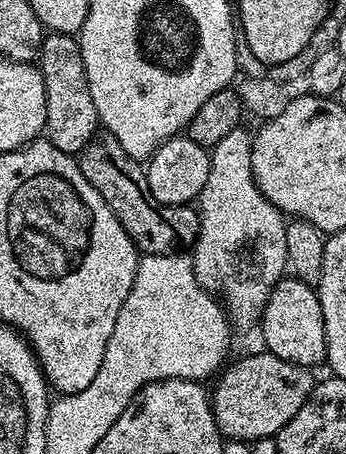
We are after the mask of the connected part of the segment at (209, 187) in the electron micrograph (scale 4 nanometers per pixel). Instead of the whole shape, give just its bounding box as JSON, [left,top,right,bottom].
[190,127,288,328]

